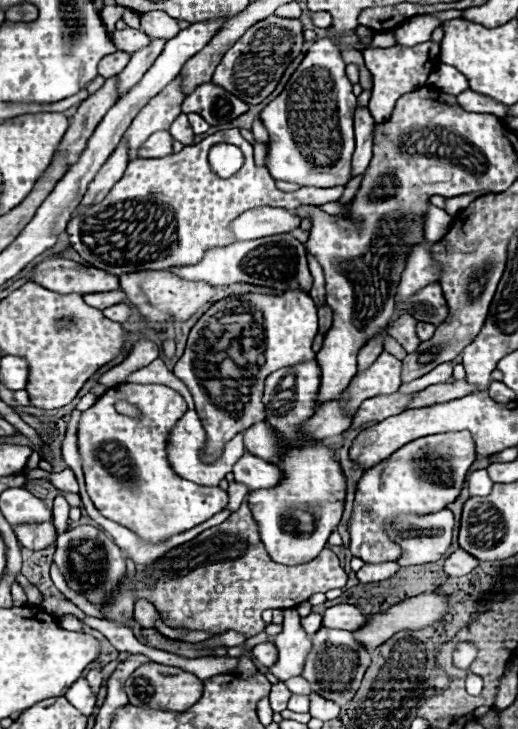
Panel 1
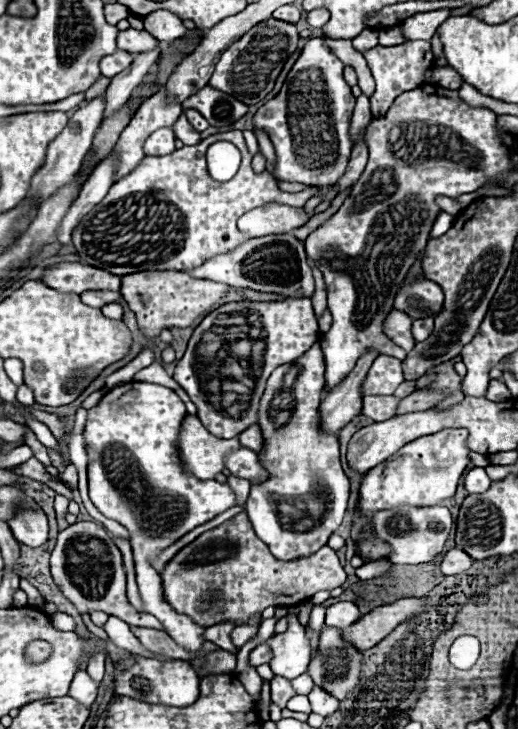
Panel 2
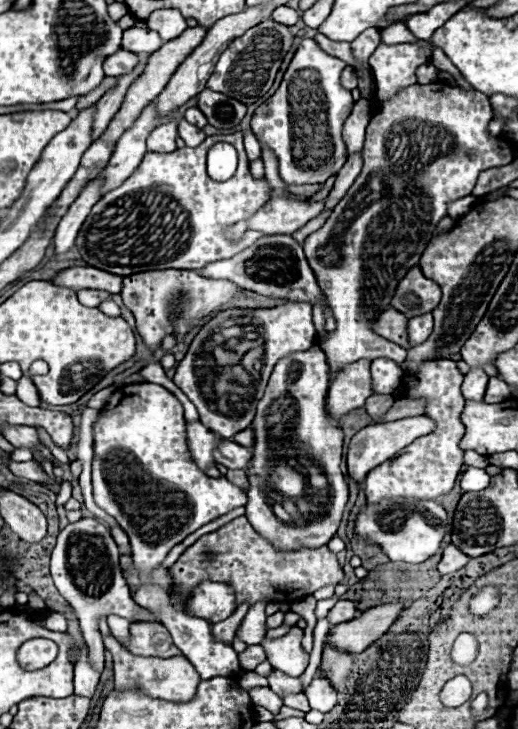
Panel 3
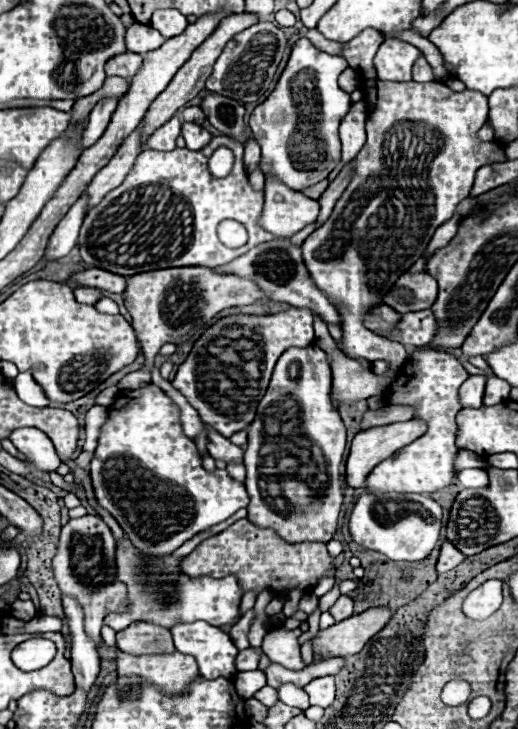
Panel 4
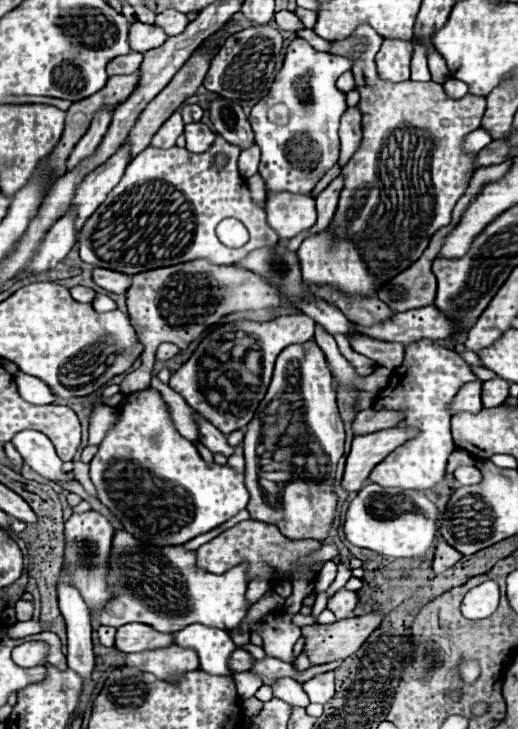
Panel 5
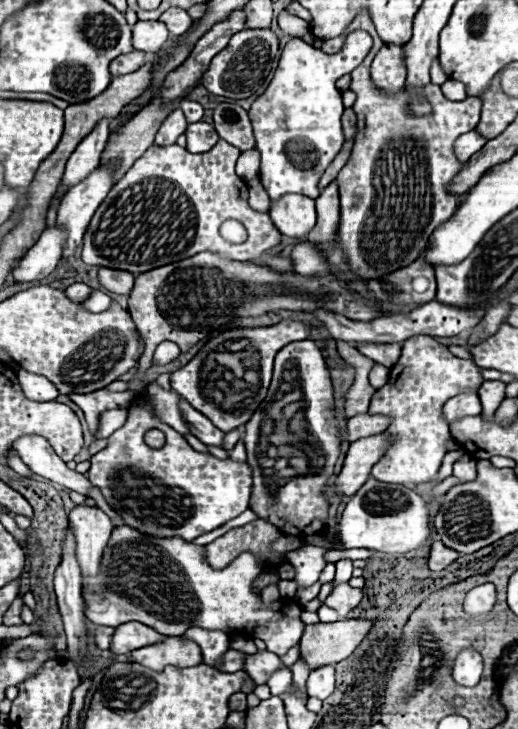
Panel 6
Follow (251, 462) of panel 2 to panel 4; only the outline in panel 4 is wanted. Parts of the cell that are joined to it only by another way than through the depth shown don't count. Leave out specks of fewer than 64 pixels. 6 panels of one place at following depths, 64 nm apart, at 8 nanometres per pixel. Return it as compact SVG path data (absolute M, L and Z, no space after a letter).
M206 426L206 434L208 434L208 454L216 460L224 460L224 462L234 462L234 460L242 460L244 450L240 446L234 446L228 438L224 438L222 434L218 434L216 430L212 430L210 426Z

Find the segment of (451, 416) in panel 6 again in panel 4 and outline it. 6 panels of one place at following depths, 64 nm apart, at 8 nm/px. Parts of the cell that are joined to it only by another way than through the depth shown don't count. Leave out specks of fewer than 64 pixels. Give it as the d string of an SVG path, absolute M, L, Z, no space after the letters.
M470 376L462 386L460 386L460 404L462 408L478 408L482 406L482 392L484 392L486 378L484 376Z

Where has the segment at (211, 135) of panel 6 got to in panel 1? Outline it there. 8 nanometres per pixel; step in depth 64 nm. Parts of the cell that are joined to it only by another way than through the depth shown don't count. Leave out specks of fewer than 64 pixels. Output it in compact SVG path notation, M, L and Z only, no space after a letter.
M180 114L180 116L174 120L174 124L170 126L170 134L172 134L174 140L182 142L184 146L194 144L194 134L192 134L192 130L190 130L190 124L188 124L186 114Z

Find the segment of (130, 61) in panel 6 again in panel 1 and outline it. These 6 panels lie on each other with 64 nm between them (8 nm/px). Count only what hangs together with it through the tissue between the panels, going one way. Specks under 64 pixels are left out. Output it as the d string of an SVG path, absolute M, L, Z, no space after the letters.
M118 50L118 52L108 54L108 56L104 56L104 58L100 60L100 64L98 64L98 74L104 76L104 78L112 78L112 76L120 74L120 72L126 68L128 62L130 62L130 54L122 54L122 52Z

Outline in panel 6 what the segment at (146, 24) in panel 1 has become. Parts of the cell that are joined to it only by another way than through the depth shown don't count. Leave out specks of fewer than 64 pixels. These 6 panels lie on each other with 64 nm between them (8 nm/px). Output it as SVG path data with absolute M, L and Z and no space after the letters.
M170 8L160 16L160 22L164 22L170 30L170 36L182 36L190 26L192 26L192 18L188 16L186 10L178 10L178 8Z

